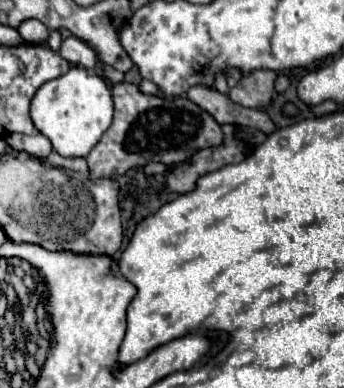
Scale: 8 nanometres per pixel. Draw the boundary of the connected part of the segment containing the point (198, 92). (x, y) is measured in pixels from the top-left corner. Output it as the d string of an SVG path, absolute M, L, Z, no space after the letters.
M192 86L192 90L188 90L186 96L194 104L198 104L202 110L212 114L212 118L218 124L236 124L236 126L258 128L264 134L274 132L274 124L264 110L252 110L252 108L236 106L234 102L228 102L228 96L220 94L216 88Z

